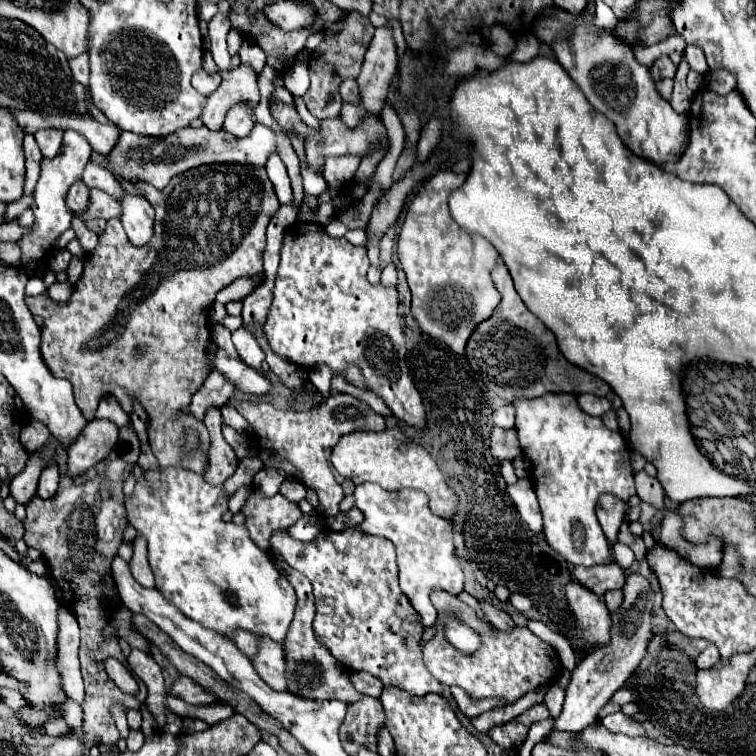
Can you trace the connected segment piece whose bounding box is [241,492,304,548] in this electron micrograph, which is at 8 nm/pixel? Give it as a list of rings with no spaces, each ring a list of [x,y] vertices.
[[[252,492],[248,496],[241,512],[245,515],[250,538],[256,542],[256,546],[264,548],[268,546],[274,530],[288,528],[304,516],[298,504],[286,500],[282,494],[266,498],[260,492]]]

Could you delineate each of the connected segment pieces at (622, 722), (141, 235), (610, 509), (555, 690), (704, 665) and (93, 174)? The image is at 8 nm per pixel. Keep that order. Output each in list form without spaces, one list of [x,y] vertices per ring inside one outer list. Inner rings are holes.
[[[622,712],[610,714],[604,718],[604,726],[610,732],[622,732],[622,734],[630,734],[630,736],[642,736],[644,730],[638,722],[634,722],[630,716],[624,716]]]
[[[124,194],[120,200],[122,216],[120,222],[134,246],[144,246],[152,238],[154,226],[154,208],[146,202],[144,196]]]
[[[602,496],[596,508],[598,514],[598,522],[608,538],[608,544],[614,546],[616,544],[616,536],[620,530],[620,524],[624,520],[624,510],[626,510],[626,502],[614,498],[614,496]]]
[[[552,684],[546,692],[546,698],[544,698],[544,704],[548,706],[550,714],[556,718],[560,708],[562,708],[562,702],[564,702],[564,690],[558,686],[558,684]]]
[[[710,644],[696,659],[696,666],[698,669],[708,669],[715,666],[720,660],[718,648],[714,644]]]
[[[88,162],[88,166],[84,168],[82,180],[90,186],[90,188],[100,188],[104,192],[108,192],[110,196],[120,196],[120,192],[124,192],[124,188],[118,184],[118,180],[104,168],[96,166],[94,162]]]

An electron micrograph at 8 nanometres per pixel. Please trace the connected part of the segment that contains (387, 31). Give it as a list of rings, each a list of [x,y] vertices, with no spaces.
[[[388,22],[386,26],[382,28],[376,28],[374,32],[374,38],[372,38],[372,44],[368,46],[368,52],[366,52],[366,58],[364,58],[364,66],[362,66],[362,72],[358,76],[358,84],[360,84],[360,96],[362,96],[362,102],[360,106],[350,106],[350,104],[344,104],[342,106],[342,118],[348,126],[356,126],[362,118],[364,112],[372,112],[372,114],[378,114],[380,108],[382,108],[382,102],[384,98],[388,96],[388,86],[390,86],[390,78],[394,74],[398,66],[398,52],[396,52],[396,44],[394,44],[394,38],[392,38],[392,24]]]

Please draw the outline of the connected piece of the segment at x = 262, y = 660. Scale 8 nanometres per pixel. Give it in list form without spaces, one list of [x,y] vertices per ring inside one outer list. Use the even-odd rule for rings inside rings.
[[[266,638],[266,642],[260,648],[260,654],[254,658],[254,668],[258,676],[276,692],[288,692],[288,680],[286,680],[286,652],[280,642],[272,642]]]

